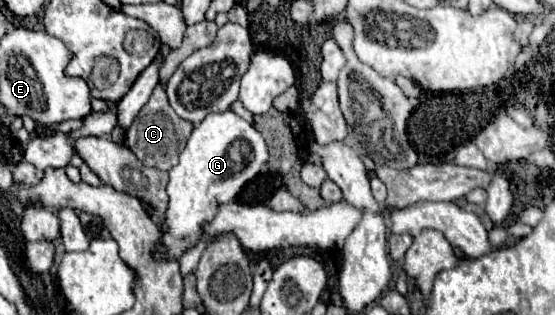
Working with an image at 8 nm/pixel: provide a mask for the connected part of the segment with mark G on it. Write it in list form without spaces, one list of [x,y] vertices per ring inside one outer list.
[[[234,111],[212,113],[196,125],[180,153],[178,167],[170,169],[170,181],[166,185],[170,199],[164,213],[166,231],[160,231],[164,253],[160,259],[180,259],[188,249],[192,249],[202,239],[204,225],[214,219],[218,207],[230,203],[240,189],[260,173],[266,161],[268,149],[262,135]]]

